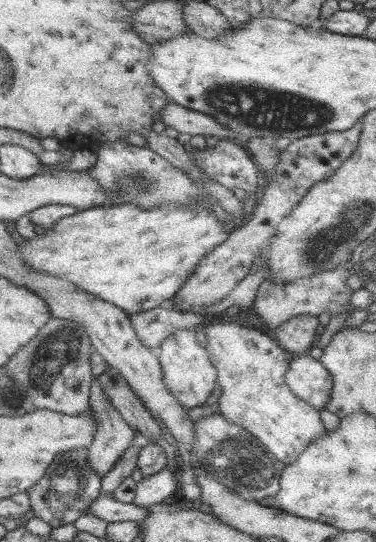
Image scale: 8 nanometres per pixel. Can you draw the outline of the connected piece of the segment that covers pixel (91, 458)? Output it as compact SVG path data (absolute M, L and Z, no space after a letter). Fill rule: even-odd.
M96 377L91 384L89 409L97 419L97 428L87 449L87 460L89 466L102 477L131 446L136 433L116 411Z

